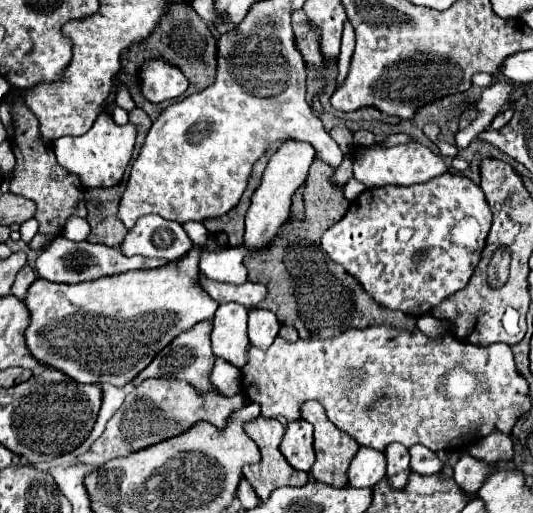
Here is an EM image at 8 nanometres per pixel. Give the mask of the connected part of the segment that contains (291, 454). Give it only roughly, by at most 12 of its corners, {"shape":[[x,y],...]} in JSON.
{"shape":[[311,423],[287,425],[281,453],[291,467],[309,471],[315,461]]}

